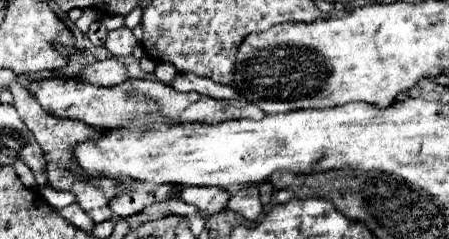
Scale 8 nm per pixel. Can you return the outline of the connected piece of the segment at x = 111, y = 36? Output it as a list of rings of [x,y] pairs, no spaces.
[[[121,27],[121,29],[115,29],[115,31],[107,33],[105,47],[113,57],[127,57],[137,47],[137,39],[133,37],[131,29]]]

